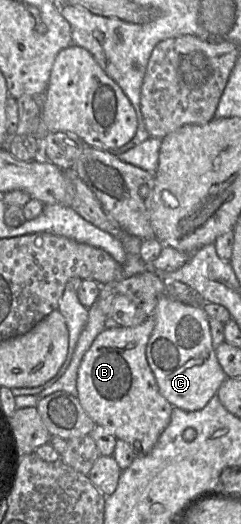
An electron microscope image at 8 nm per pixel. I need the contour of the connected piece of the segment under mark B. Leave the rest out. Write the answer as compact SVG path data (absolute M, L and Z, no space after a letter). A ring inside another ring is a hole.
M153 315L134 327L111 327L103 329L94 339L80 363L77 375L77 398L97 425L104 427L117 439L129 443L136 456L151 452L160 435L171 420L171 405L159 392L154 374L146 359L146 345L155 326Z

